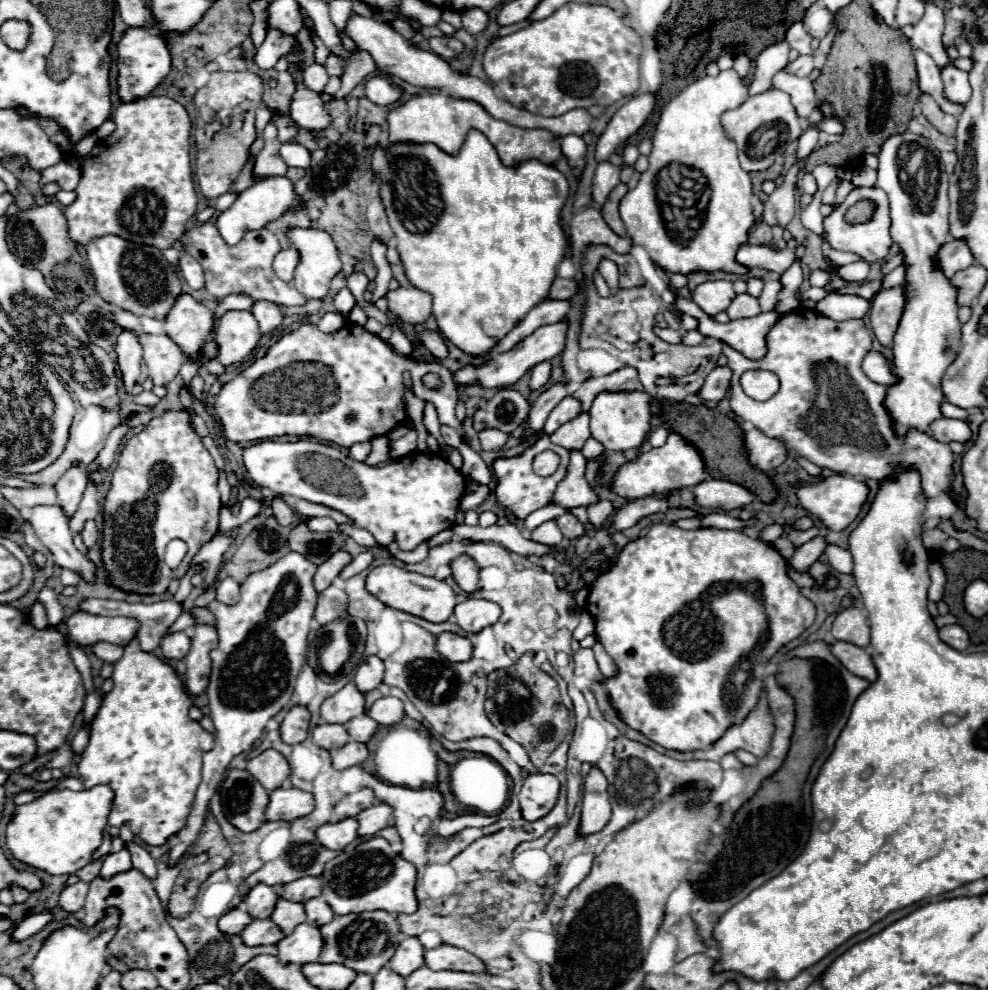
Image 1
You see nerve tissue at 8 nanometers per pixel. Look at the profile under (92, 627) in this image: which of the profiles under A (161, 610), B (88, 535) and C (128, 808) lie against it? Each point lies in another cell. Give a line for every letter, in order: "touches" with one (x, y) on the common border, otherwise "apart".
A: touches (113, 615)
B: apart
C: touches (130, 640)

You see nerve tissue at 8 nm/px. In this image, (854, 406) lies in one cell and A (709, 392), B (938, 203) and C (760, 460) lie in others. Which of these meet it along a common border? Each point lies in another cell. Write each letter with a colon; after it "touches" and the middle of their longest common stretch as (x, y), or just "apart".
A: touches (730, 379)
B: touches (891, 421)
C: touches (771, 436)

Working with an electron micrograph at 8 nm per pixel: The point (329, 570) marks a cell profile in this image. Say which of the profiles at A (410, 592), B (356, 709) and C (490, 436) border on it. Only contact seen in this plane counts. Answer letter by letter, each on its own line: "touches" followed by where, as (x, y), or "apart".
A: apart
B: apart
C: apart

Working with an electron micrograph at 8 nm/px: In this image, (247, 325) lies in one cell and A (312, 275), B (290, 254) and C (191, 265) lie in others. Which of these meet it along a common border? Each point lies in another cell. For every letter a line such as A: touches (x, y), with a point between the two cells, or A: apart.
A: apart
B: apart
C: apart

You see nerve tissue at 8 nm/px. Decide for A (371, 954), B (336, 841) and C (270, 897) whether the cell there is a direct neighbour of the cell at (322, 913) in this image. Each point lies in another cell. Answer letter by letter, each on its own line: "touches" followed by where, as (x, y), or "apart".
A: touches (328, 922)
B: apart
C: apart

